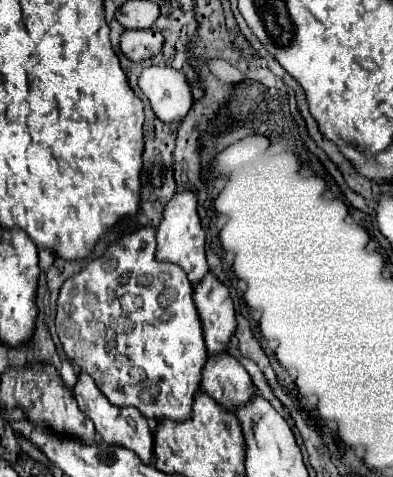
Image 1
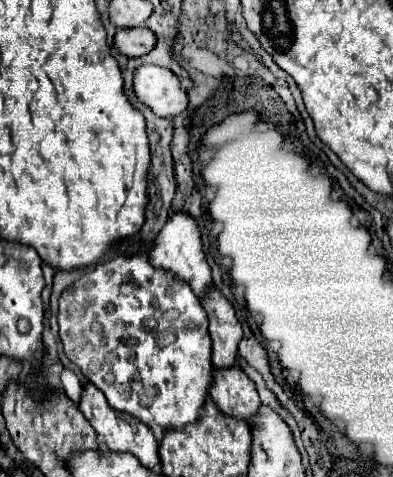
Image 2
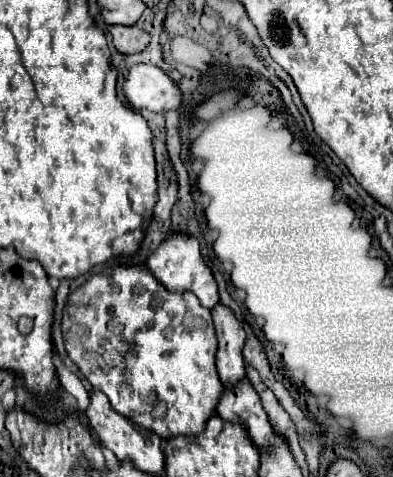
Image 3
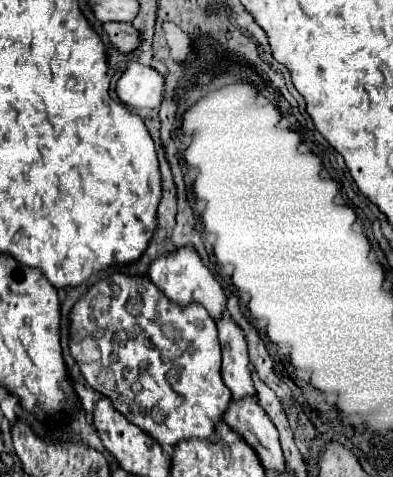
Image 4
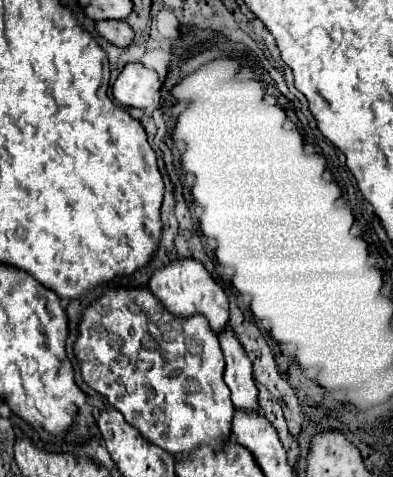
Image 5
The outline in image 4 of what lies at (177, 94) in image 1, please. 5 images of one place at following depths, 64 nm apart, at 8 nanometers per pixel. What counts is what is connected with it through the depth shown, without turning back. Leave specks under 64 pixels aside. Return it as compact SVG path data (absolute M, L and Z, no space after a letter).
M130 62L116 82L118 98L132 108L158 108L162 102L162 76L140 62Z

